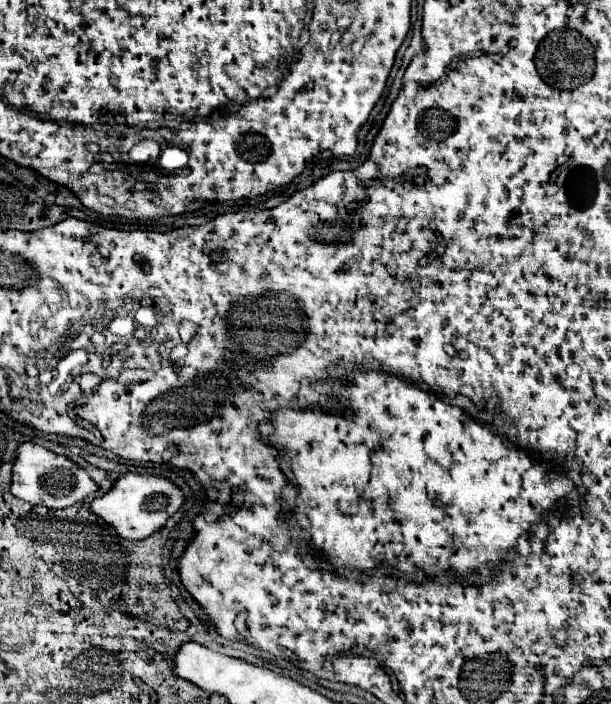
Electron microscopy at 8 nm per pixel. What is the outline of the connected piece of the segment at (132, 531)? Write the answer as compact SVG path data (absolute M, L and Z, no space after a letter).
M124 474L120 476L114 486L104 494L90 502L92 512L108 522L118 536L128 540L144 540L152 532L164 526L164 522L182 506L182 492L166 478L160 476L146 476L146 474Z

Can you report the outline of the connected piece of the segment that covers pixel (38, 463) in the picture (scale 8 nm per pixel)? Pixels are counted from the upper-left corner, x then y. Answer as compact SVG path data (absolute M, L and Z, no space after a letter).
M24 442L16 450L16 460L12 466L12 486L10 492L26 500L30 504L42 504L48 508L66 508L74 502L84 500L86 496L94 494L98 486L92 482L92 478L74 462L70 462L66 456L58 456L38 444Z

